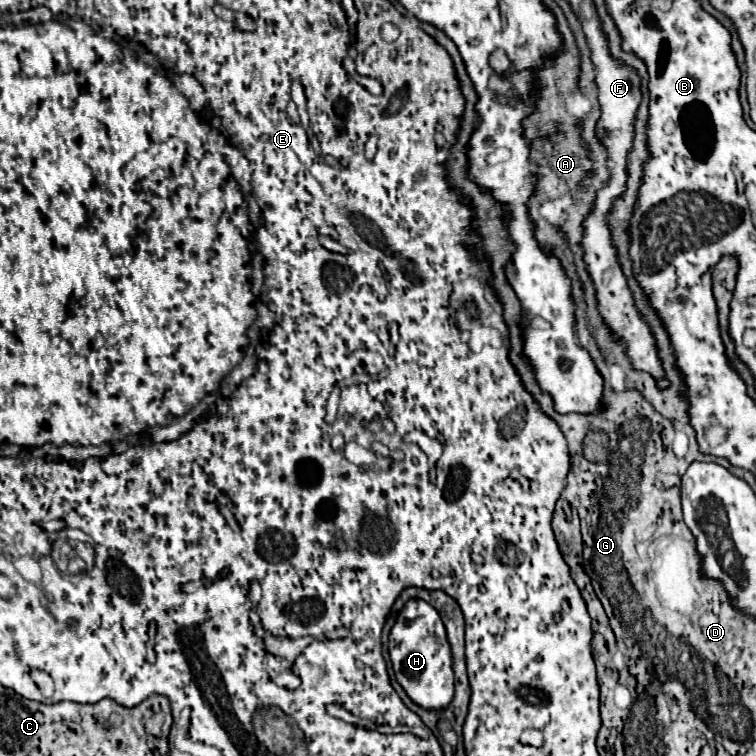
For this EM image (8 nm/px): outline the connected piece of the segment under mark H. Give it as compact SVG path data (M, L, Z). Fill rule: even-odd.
M408 599L388 637L388 651L396 679L408 697L424 709L444 709L452 701L454 693L452 651L446 635L442 635L438 629L444 629L444 625L436 609L422 599Z

